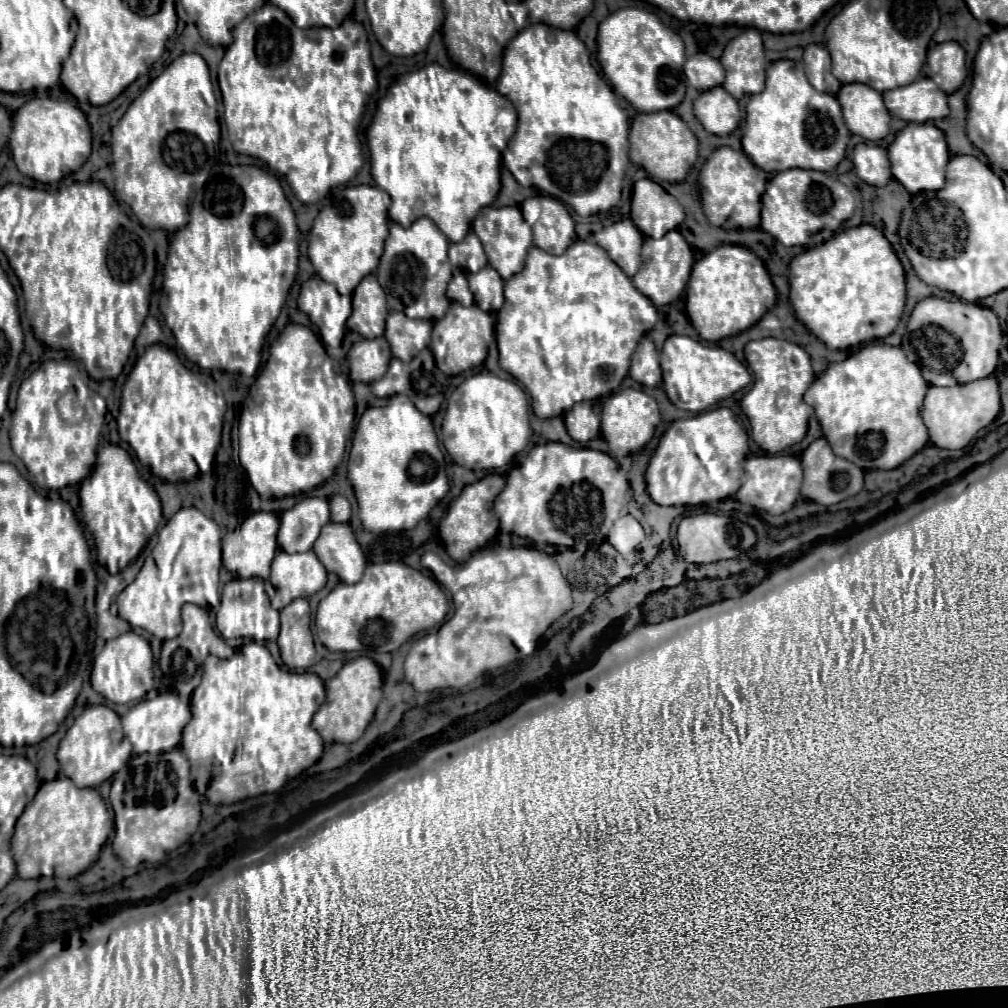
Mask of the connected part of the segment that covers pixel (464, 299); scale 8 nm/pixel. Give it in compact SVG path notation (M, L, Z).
M454 272L450 284L448 284L448 292L446 296L454 302L460 302L462 306L472 306L474 304L474 298L470 294L470 288L468 288L468 280L466 280L466 274L464 272Z

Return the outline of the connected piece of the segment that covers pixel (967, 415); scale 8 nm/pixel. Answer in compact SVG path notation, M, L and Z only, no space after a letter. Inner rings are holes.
M994 376L982 378L978 382L956 384L952 388L930 386L922 406L922 418L930 432L932 444L948 450L968 446L968 442L976 436L976 432L986 428L998 416L998 412L1000 412L1000 392Z

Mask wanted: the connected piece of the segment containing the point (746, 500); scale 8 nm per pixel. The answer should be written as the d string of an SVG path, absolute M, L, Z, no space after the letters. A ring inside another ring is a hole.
M750 456L744 462L744 480L736 494L742 504L750 504L756 510L764 510L768 514L784 514L788 512L802 486L802 466L796 456Z

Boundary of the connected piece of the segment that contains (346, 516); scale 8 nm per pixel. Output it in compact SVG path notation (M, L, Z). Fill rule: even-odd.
M332 496L330 498L330 514L332 514L332 522L348 522L350 520L350 502L346 500L346 496Z

